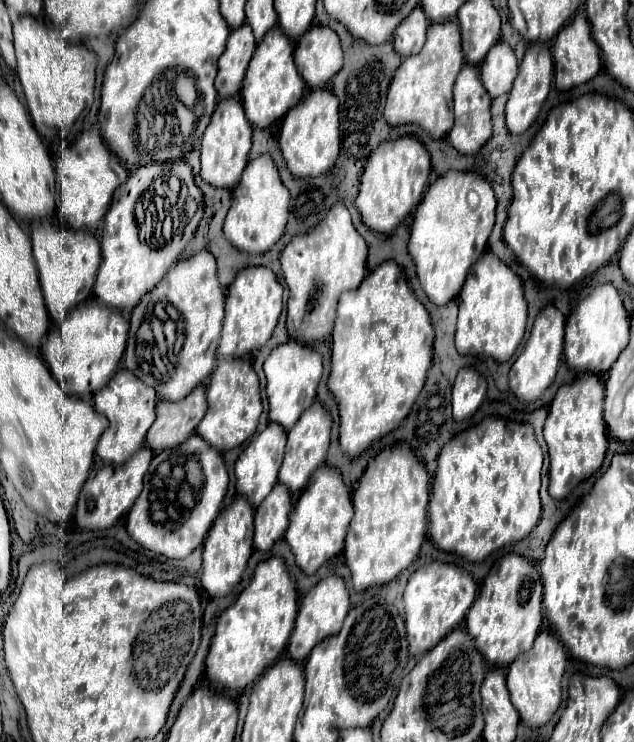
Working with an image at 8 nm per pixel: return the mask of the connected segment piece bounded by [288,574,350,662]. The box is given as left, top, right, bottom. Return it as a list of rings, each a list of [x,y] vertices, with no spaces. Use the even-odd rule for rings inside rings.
[[[326,576],[322,578],[302,600],[300,610],[298,610],[298,618],[296,618],[296,626],[294,632],[290,636],[288,642],[288,656],[296,662],[304,662],[310,654],[310,650],[322,642],[328,636],[338,634],[338,630],[342,628],[342,622],[346,618],[350,610],[350,600],[348,600],[348,590],[344,586],[344,580],[340,576]]]

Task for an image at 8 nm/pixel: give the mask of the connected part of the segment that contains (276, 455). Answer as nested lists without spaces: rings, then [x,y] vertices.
[[[270,422],[264,432],[260,432],[258,436],[252,438],[252,442],[244,448],[244,452],[236,460],[236,490],[238,490],[240,496],[248,498],[248,502],[254,508],[258,508],[262,504],[266,494],[270,494],[270,490],[278,482],[278,470],[280,470],[280,464],[282,464],[284,446],[286,446],[284,428]]]

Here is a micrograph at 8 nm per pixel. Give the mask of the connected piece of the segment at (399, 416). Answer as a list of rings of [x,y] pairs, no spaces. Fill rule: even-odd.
[[[392,260],[372,270],[358,290],[342,294],[336,308],[336,322],[332,330],[332,370],[328,390],[332,392],[340,412],[340,448],[358,458],[376,440],[390,434],[410,414],[414,400],[424,388],[426,372],[432,364],[434,328],[430,314],[410,290],[400,266]]]

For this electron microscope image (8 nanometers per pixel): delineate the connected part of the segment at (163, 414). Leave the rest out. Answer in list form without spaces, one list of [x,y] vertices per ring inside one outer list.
[[[198,386],[182,402],[158,402],[158,418],[148,430],[146,444],[154,452],[180,446],[196,432],[198,422],[206,414],[206,388]]]

